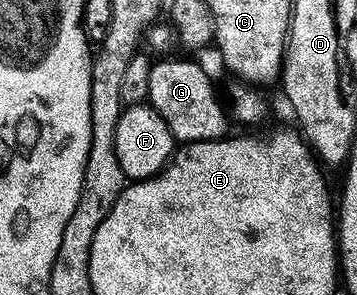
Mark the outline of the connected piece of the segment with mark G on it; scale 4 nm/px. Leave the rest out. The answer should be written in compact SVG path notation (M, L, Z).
M159 58L152 63L149 74L147 100L151 107L165 118L169 130L175 135L176 141L190 142L193 140L222 140L228 135L227 120L228 113L219 105L219 100L215 97L215 88L211 85L211 80L207 77L207 72L199 64L194 64L191 60L167 60L171 58Z

